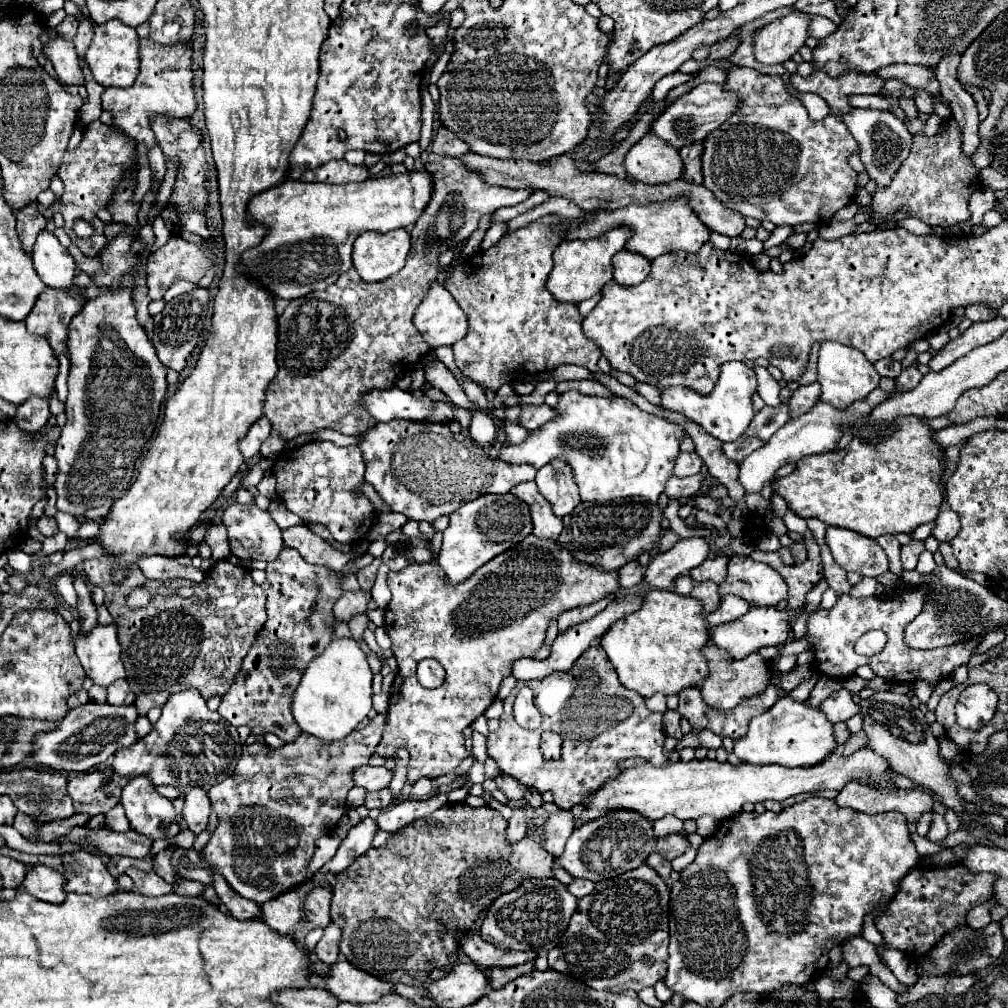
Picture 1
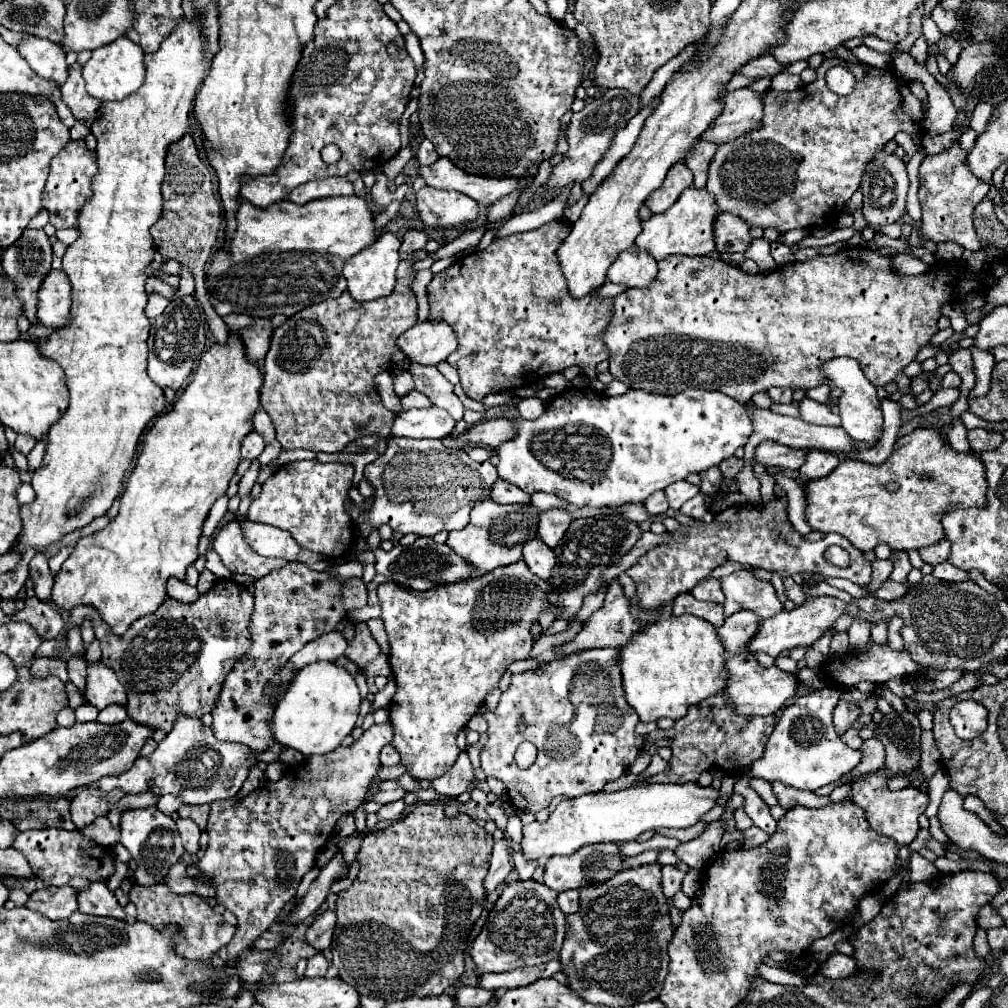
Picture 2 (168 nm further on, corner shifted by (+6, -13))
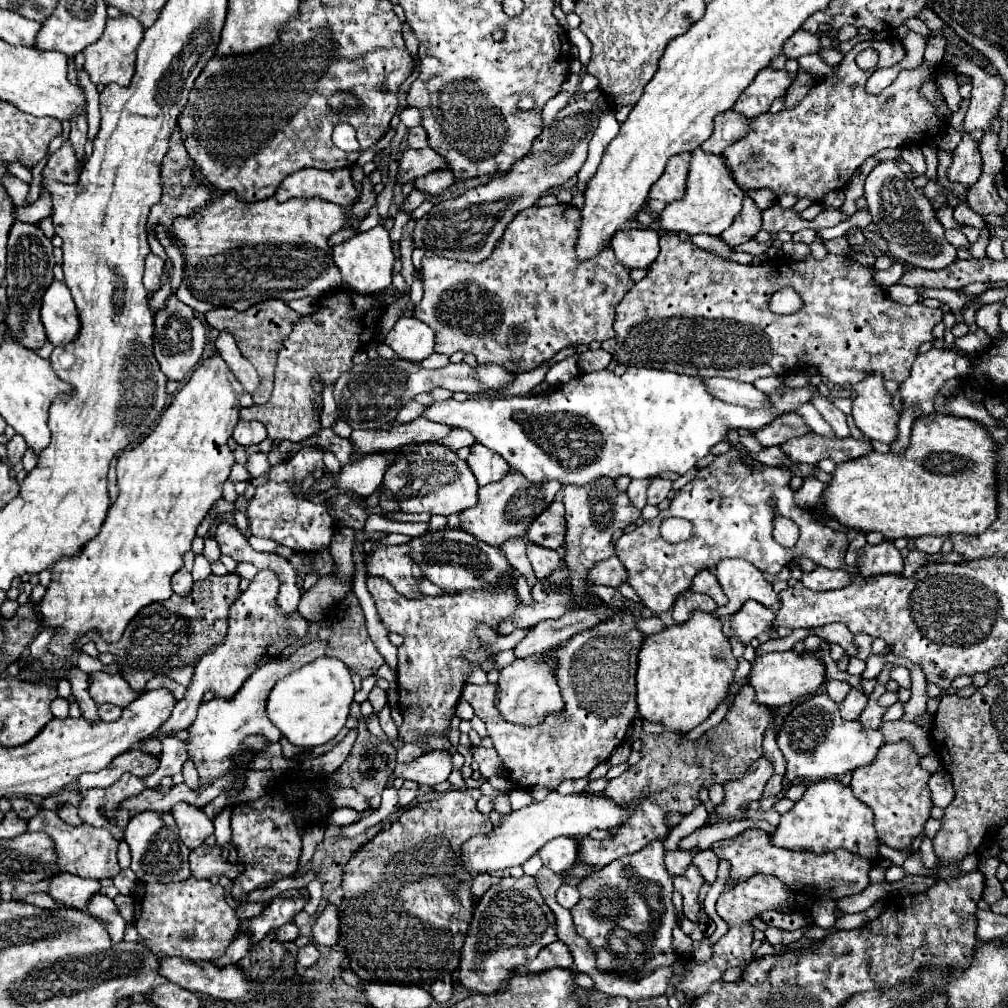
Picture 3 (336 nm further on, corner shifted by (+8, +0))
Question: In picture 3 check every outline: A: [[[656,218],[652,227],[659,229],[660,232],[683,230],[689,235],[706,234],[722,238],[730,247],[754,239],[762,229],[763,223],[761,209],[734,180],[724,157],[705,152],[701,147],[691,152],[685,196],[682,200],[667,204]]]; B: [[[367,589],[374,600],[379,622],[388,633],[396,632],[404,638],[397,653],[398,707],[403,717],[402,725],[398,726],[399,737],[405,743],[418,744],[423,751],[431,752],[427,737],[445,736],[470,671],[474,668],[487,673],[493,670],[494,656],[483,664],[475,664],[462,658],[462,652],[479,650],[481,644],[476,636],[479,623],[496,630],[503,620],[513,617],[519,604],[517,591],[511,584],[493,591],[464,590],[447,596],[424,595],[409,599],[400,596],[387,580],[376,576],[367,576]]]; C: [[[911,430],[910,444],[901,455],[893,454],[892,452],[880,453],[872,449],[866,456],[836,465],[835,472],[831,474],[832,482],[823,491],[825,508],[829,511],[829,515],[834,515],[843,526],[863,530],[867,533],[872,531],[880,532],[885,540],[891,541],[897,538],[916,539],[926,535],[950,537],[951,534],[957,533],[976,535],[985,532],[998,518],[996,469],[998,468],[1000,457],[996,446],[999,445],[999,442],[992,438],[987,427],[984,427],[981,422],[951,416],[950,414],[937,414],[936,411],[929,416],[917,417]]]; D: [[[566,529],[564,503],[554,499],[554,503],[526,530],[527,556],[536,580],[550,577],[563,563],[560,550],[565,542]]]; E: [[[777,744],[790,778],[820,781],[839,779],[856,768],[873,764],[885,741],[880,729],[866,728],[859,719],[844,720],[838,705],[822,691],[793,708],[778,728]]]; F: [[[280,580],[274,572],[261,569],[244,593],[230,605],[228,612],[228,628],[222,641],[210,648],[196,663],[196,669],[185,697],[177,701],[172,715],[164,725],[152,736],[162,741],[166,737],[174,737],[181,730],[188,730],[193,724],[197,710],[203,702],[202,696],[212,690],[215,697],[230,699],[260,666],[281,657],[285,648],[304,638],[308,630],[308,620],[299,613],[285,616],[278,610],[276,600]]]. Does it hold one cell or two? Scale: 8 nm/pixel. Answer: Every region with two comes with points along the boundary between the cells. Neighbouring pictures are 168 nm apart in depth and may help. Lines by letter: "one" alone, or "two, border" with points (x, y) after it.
A: two, border (745, 193), (739, 211), (730, 225), (719, 236)
B: one
C: one
D: two, border (528, 542), (544, 547), (559, 551)
E: one
F: one

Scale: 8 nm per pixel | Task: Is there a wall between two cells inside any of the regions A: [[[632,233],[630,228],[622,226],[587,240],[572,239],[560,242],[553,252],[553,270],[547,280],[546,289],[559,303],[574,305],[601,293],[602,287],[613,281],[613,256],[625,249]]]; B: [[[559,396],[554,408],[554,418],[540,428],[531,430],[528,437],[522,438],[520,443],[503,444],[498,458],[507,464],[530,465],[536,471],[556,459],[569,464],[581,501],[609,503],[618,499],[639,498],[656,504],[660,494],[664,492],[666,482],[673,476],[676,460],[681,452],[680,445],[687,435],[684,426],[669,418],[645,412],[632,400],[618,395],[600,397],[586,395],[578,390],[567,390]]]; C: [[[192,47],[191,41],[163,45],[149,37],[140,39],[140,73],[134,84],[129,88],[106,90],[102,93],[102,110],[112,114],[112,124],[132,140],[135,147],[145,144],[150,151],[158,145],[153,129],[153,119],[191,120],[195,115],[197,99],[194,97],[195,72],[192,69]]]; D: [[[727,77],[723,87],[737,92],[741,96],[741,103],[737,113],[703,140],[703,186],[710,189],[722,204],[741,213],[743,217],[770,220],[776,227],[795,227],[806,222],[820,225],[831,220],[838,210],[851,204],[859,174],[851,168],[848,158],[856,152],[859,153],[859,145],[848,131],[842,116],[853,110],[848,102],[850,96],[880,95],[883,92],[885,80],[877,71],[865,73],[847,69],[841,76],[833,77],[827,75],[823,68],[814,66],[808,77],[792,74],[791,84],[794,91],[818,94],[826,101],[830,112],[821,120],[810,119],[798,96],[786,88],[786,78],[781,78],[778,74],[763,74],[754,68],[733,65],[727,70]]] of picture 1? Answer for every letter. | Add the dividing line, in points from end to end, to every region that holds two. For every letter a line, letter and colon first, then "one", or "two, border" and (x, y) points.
A: one
B: one
C: one
D: one

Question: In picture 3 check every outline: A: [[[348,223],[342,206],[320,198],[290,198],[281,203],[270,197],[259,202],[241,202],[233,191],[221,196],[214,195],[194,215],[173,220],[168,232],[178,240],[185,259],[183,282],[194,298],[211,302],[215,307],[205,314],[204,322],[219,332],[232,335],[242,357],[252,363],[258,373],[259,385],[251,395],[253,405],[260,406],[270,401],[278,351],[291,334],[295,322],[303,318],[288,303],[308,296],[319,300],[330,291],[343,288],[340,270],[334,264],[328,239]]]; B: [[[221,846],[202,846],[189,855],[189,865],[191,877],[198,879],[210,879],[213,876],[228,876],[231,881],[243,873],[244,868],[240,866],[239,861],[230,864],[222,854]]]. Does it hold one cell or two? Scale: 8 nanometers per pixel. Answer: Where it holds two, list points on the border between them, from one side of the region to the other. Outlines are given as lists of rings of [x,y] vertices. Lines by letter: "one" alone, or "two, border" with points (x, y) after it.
A: two, border (287, 303), (283, 299), (270, 298), (260, 300), (242, 311), (231, 306), (215, 307)
B: one

